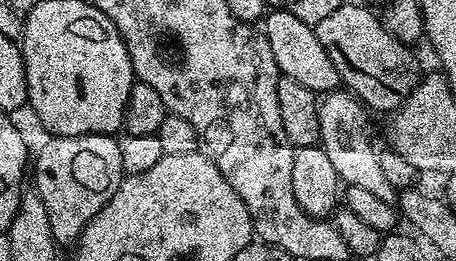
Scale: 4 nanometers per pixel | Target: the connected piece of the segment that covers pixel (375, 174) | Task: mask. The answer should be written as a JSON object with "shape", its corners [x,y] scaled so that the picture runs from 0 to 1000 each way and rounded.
{"shape":[[[741,337],[706,372],[695,395],[700,421],[702,559],[717,582],[735,659],[757,713],[796,720],[831,766],[860,789],[871,785],[871,732],[831,648],[829,563],[818,563],[818,529],[809,517],[809,452],[803,410],[789,375],[754,341]]]}

